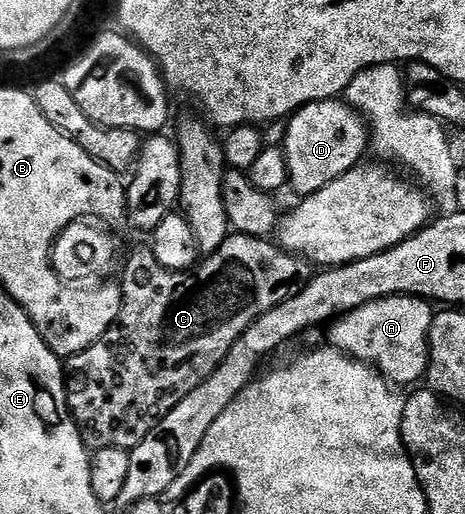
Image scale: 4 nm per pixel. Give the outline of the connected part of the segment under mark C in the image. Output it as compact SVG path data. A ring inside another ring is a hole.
M236 232L230 233L229 238L223 240L223 244L219 244L219 248L215 252L204 255L197 265L189 270L163 268L163 264L159 264L159 260L155 260L155 252L152 248L135 251L126 260L125 271L122 272L121 279L119 279L121 311L113 322L113 329L108 330L98 342L91 344L91 348L70 357L64 363L65 373L68 375L69 411L73 413L73 419L77 421L77 427L83 436L85 445L89 447L90 451L103 448L123 448L130 451L137 447L139 440L143 440L143 436L147 436L147 432L151 432L151 428L155 428L155 424L159 424L159 420L163 420L163 416L167 416L167 412L171 412L171 408L175 408L175 404L179 404L179 400L183 400L183 396L195 392L195 388L199 388L199 384L203 384L203 380L207 380L207 376L216 372L217 367L225 361L227 352L231 352L233 345L240 340L243 332L247 332L247 328L256 318L271 312L271 308L275 308L291 295L299 293L301 287L311 281L314 273L313 263L308 262L306 258L298 258L296 254L288 254L277 245L276 241L270 240L268 237L256 238L250 234Z

